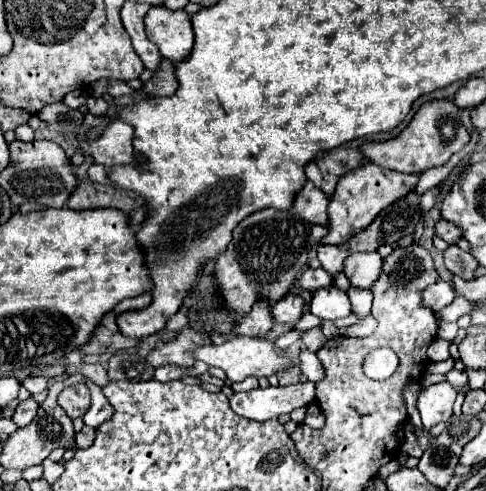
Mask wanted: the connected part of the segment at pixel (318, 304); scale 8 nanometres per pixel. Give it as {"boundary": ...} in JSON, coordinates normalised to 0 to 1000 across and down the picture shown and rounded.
{"boundary":[[[660,587],[644,599],[640,640],[660,652],[698,652],[722,640],[722,615],[714,599],[693,587]]]}

